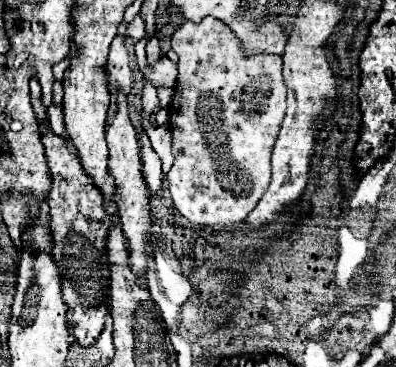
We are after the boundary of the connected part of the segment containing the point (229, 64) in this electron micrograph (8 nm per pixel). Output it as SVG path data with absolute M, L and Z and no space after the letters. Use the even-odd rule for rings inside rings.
M206 16L200 23L194 23L186 20L181 26L181 30L177 30L171 38L171 48L177 52L179 56L179 78L175 84L175 92L173 92L173 102L169 106L169 130L173 134L173 156L175 156L175 164L171 166L169 174L167 174L167 186L173 198L175 208L181 212L181 216L185 216L191 224L199 224L199 226L217 226L217 228L237 228L239 222L245 220L245 216L257 206L261 194L267 190L269 186L269 178L271 178L271 148L273 142L279 134L279 126L281 120L285 116L285 84L283 84L283 60L281 56L275 54L257 54L257 56L245 56L245 52L241 50L241 42L237 40L237 36L229 30L229 27L214 18Z

